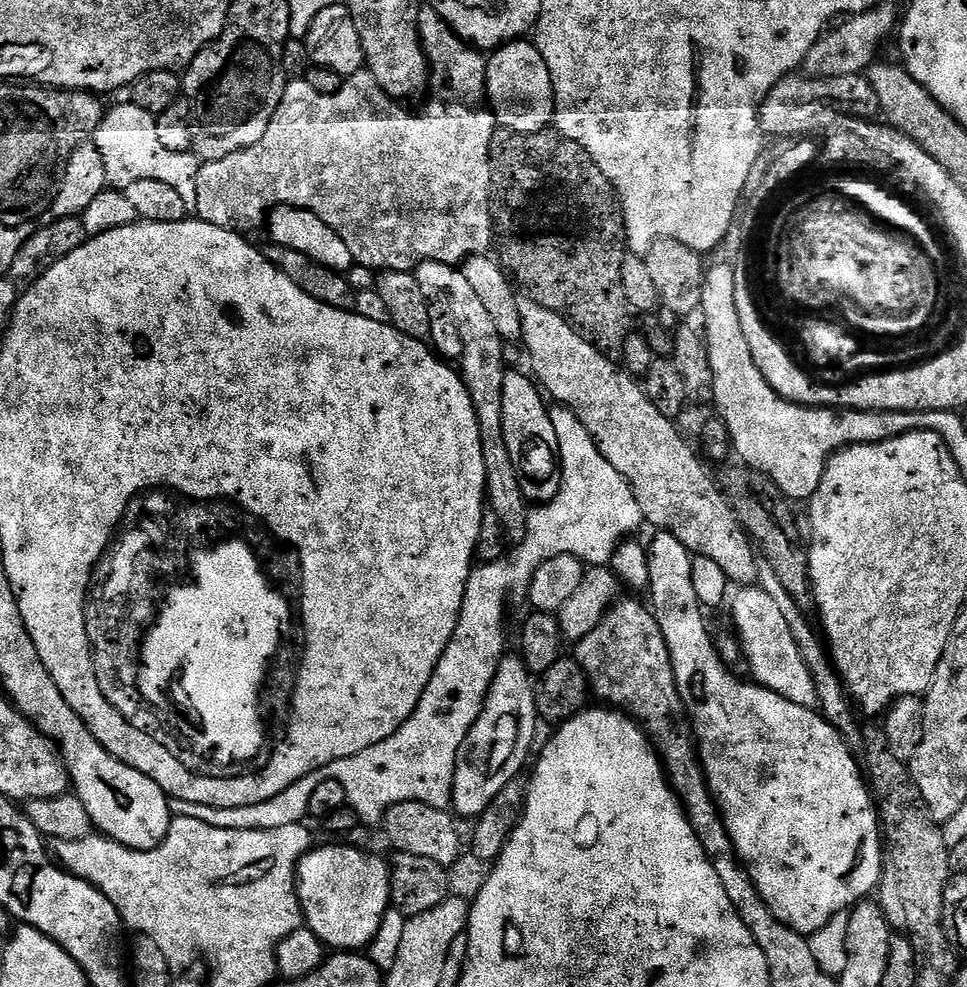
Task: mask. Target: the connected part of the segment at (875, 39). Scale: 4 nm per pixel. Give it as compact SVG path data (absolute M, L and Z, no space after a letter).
M888 2L881 3L878 8L871 8L869 12L858 12L844 29L833 27L831 31L820 37L820 41L813 46L810 54L802 65L803 75L809 78L846 78L867 73L873 64L877 63L880 47L888 40L888 35L895 33L898 28L898 12Z

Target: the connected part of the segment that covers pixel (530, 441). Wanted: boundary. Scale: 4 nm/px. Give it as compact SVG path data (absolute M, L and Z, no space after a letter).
M512 370L505 371L502 428L506 447L509 448L510 458L514 461L514 470L518 470L518 482L522 486L524 497L533 505L539 506L548 503L560 493L562 479L558 467L560 447L558 434L554 434L549 401L538 387L537 381L531 375L528 376Z

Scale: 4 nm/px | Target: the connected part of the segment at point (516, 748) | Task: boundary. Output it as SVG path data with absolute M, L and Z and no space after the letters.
M505 655L496 667L488 697L484 699L484 708L458 750L451 803L457 817L478 818L490 806L493 798L502 794L502 786L521 775L528 755L529 760L533 755L536 724L538 717L533 673L529 672L528 664L519 655Z

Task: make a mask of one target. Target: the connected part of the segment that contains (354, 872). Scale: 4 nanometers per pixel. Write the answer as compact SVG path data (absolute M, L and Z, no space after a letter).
M328 844L325 848L316 846L302 857L296 868L296 892L300 896L300 908L304 911L304 924L320 939L321 944L332 950L364 950L371 945L376 935L385 927L384 915L390 912L392 902L392 869L387 859L383 860L380 856L371 856L370 853L363 852L360 848L347 848L344 844Z

